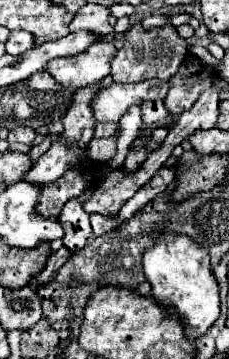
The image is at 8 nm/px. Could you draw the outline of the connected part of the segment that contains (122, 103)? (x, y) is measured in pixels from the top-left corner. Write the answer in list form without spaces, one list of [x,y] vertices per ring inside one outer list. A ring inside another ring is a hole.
[[[143,81],[135,85],[115,83],[95,93],[95,97],[91,99],[91,111],[97,121],[119,123],[119,119],[127,113],[131,105],[149,99],[165,99],[167,91],[167,81]]]

